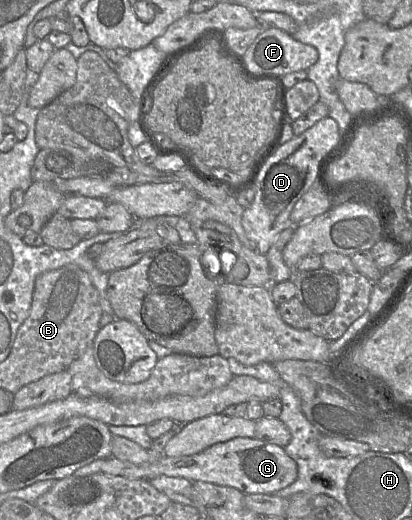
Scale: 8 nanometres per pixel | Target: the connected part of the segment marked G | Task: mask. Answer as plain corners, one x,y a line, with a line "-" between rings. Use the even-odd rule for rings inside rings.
237,437
226,442
217,443
200,453
168,457
143,464
133,464
114,457
105,460
101,472
122,476
128,479
151,480
161,475
203,481
220,486
236,488
244,494
273,494
291,485
298,477
298,466
288,456
284,447
250,437

